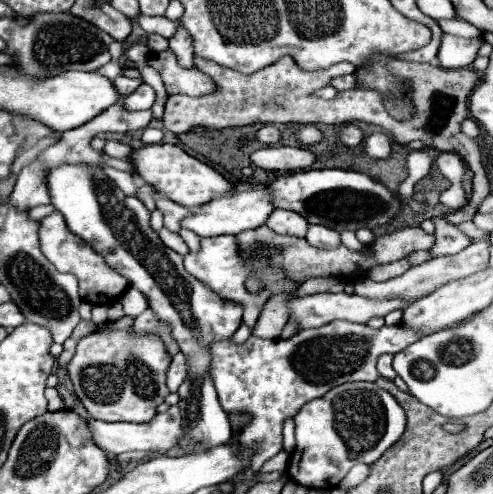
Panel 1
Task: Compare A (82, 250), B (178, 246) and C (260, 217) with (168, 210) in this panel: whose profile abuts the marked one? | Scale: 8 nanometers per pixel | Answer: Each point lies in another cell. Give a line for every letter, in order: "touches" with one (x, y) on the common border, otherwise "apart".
A: apart
B: touches (170, 229)
C: touches (182, 218)

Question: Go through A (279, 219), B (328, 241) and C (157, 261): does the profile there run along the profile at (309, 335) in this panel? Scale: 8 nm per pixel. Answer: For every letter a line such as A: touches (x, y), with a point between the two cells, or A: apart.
A: apart
B: apart
C: touches (212, 377)

